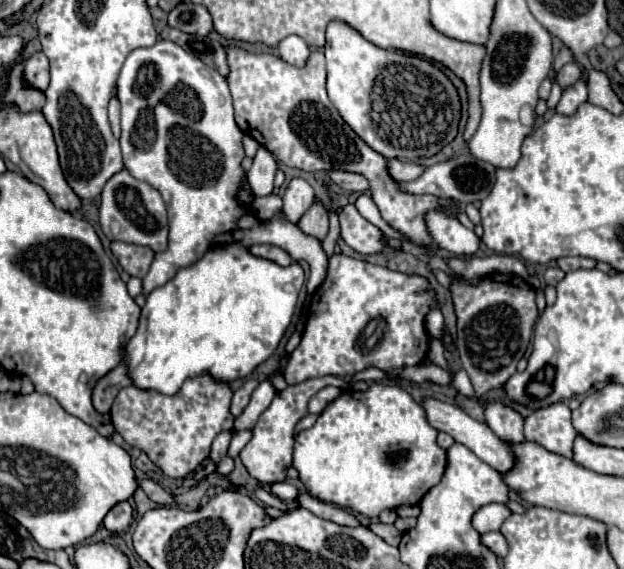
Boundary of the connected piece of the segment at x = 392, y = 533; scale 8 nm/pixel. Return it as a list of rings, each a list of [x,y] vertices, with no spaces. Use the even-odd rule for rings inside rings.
[[[372,523],[370,529],[372,529],[378,537],[382,537],[388,545],[394,545],[394,547],[398,545],[400,535],[402,535],[394,525],[384,525],[384,523]]]

